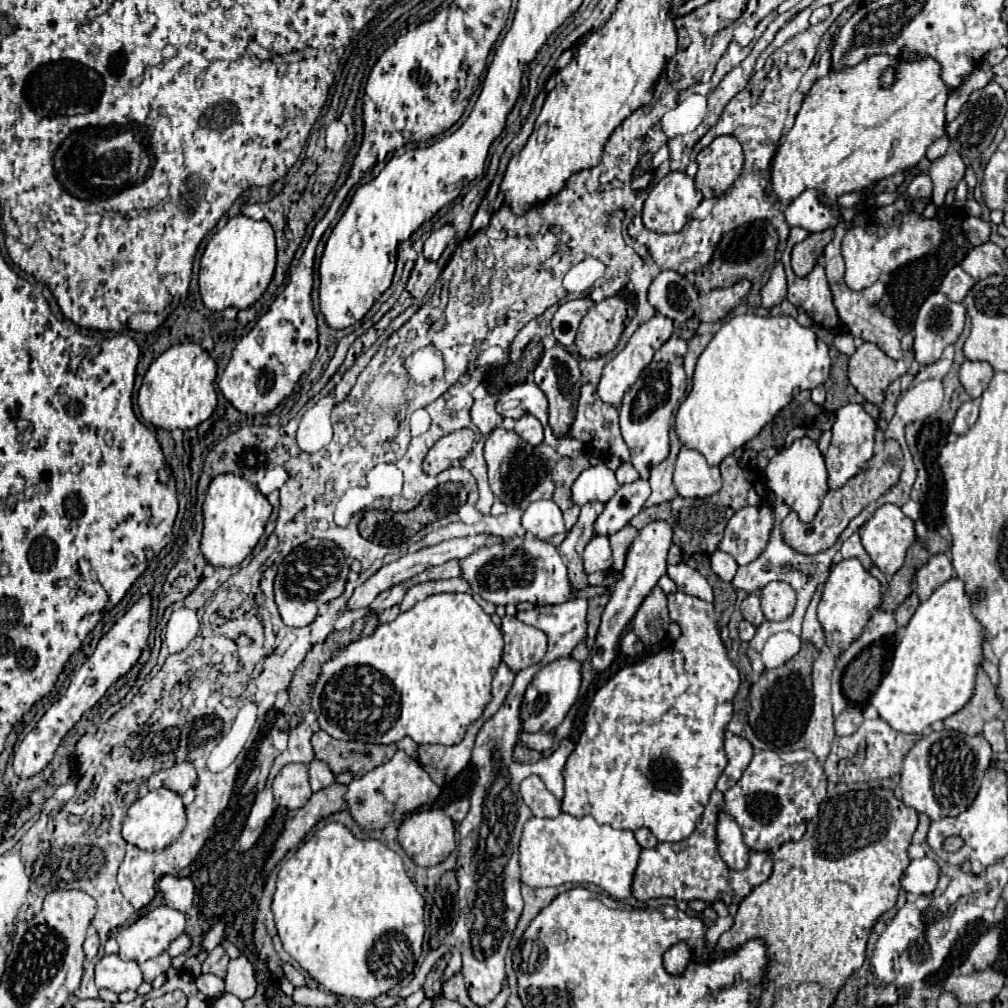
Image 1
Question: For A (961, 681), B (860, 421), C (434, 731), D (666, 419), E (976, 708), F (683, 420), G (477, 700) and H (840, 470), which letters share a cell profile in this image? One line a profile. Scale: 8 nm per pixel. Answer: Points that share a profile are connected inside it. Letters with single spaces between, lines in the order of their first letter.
A
B H
C G
D
E
F

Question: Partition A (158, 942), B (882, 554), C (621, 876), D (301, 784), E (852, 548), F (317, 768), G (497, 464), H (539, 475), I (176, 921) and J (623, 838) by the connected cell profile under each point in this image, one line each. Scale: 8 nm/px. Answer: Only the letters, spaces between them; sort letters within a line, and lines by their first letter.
A I
B
C J
D
E
F
G H

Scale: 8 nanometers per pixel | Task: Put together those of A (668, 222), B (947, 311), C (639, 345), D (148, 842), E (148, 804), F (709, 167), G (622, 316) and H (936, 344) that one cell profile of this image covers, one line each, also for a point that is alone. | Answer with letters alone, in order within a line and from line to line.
A
B H
C
D E
F
G

